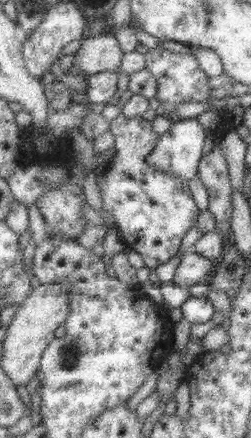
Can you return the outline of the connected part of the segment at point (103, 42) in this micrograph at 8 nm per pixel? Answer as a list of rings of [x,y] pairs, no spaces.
[[[109,30],[96,37],[82,40],[75,54],[74,65],[82,74],[95,75],[102,72],[119,72],[124,59],[118,38]]]

